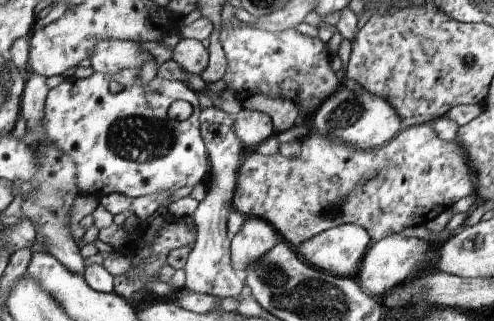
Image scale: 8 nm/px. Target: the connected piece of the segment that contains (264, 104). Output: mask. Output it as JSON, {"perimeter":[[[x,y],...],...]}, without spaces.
{"perimeter":[[[260,93],[250,95],[250,97],[242,101],[242,104],[244,108],[248,108],[249,110],[258,110],[266,113],[266,115],[269,115],[272,118],[276,135],[282,133],[283,131],[288,131],[292,126],[295,125],[298,115],[304,115],[302,112],[300,112],[298,105],[292,103],[290,100],[271,98]]]}

